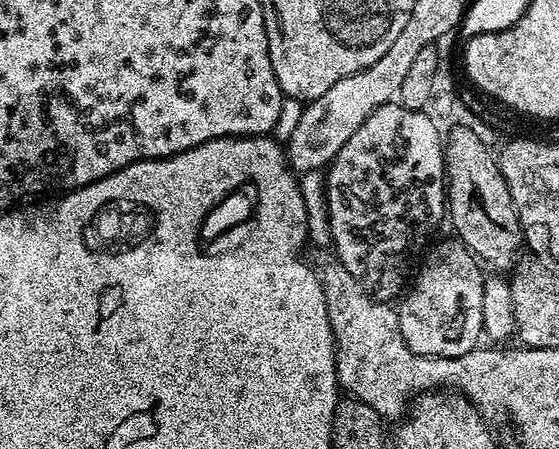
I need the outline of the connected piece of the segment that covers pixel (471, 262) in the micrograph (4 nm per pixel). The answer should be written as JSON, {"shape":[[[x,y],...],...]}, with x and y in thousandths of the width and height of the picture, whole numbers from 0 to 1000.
{"shape":[[[809,532],[775,548],[764,559],[750,590],[746,610],[712,682],[712,719],[725,764],[741,788],[762,795],[821,797],[857,768],[864,722],[864,633],[868,628],[860,590],[852,570],[832,546]]]}

